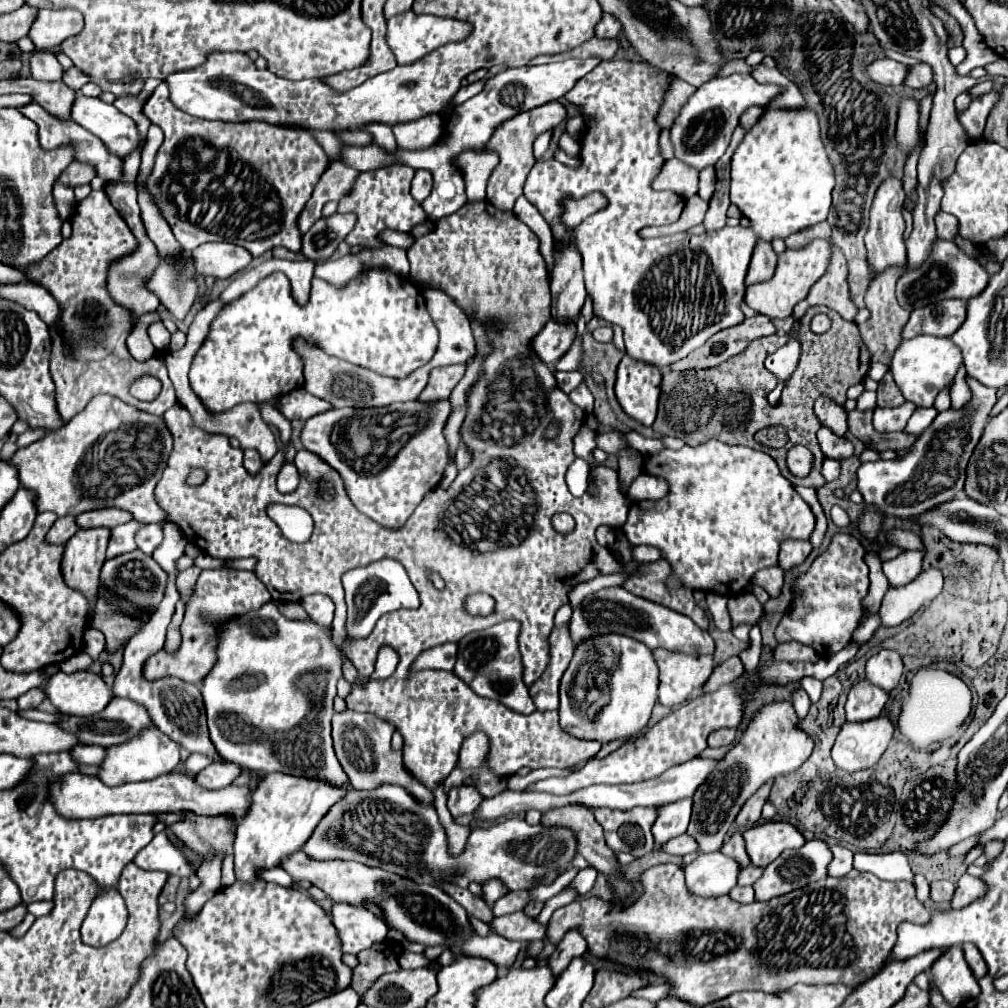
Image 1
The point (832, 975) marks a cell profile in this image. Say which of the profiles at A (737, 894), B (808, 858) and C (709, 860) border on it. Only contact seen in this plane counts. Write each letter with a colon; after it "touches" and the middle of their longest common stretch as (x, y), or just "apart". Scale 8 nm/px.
A: touches (738, 901)
B: touches (791, 890)
C: touches (695, 894)

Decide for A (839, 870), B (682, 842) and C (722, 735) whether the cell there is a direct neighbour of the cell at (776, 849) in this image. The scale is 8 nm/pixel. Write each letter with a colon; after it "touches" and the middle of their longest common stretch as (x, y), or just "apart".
A: apart
B: apart
C: apart

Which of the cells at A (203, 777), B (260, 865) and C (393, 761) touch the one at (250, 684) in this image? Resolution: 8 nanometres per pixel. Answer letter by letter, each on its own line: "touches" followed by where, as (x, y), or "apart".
A: touches (232, 762)
B: touches (308, 778)
C: touches (336, 755)

